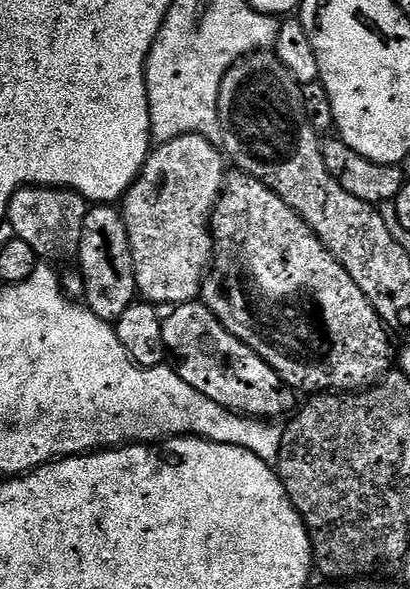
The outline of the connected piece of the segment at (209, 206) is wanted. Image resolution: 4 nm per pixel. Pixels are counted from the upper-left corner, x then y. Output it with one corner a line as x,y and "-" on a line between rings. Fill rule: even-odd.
199,133
181,135
152,148
143,172
121,198
135,255
137,293
144,302
174,307
200,296
199,284
213,242
213,214
229,180
227,165
224,150
212,138

